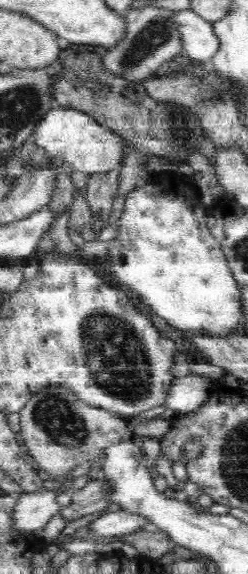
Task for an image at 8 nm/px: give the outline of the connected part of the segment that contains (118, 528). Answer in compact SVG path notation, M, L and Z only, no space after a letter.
M124 510L105 513L96 520L90 522L90 525L84 531L88 531L87 538L115 537L119 535L131 534L139 530L148 522L146 518L138 514L131 514Z

